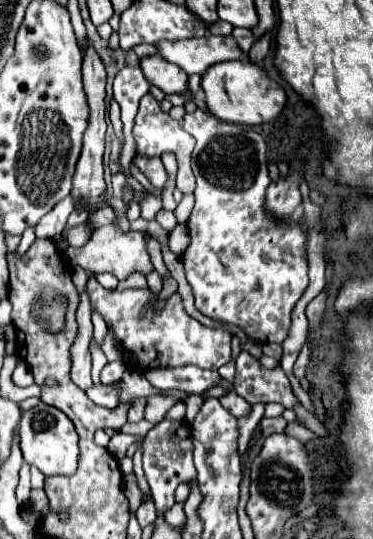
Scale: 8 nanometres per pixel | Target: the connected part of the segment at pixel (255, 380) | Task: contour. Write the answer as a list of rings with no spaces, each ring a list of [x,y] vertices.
[[[241,351],[235,361],[233,391],[247,399],[247,403],[271,403],[277,401],[291,409],[297,397],[291,391],[289,379],[281,367],[267,369],[248,352]]]

